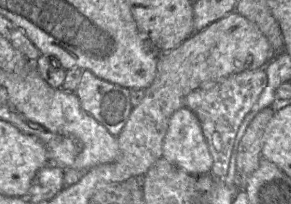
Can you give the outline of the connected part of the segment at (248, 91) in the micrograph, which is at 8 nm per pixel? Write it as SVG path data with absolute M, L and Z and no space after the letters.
M264 68L246 70L201 85L191 91L185 98L185 106L198 118L213 159L211 174L216 179L224 179L229 164L238 129L259 99L267 85L267 74Z

